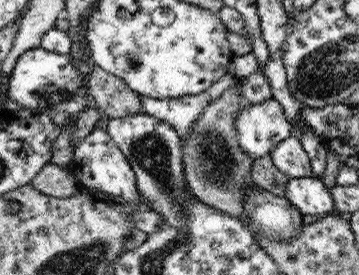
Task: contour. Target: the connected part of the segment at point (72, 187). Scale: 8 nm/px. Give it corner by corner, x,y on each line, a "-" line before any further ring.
47,163
37,175
30,181
39,192
53,198
71,198
73,194
82,191
82,187
72,174
61,169
61,165

